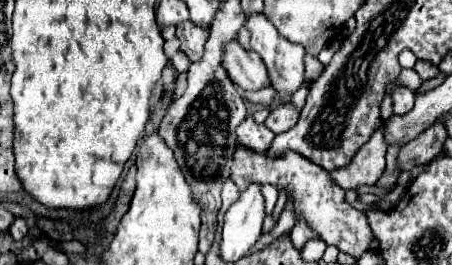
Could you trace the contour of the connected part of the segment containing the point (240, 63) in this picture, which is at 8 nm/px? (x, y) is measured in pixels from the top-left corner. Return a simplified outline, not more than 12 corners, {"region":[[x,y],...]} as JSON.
{"region":[[236,40],[222,64],[244,92],[272,86],[262,58]]}

